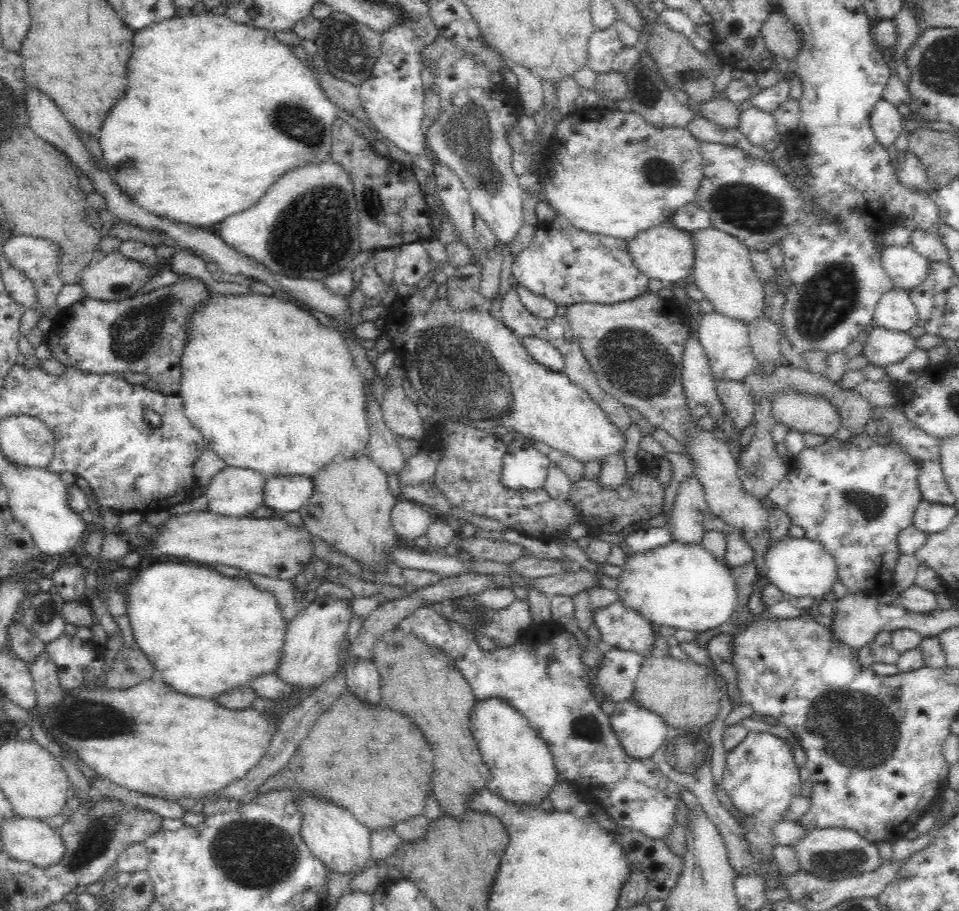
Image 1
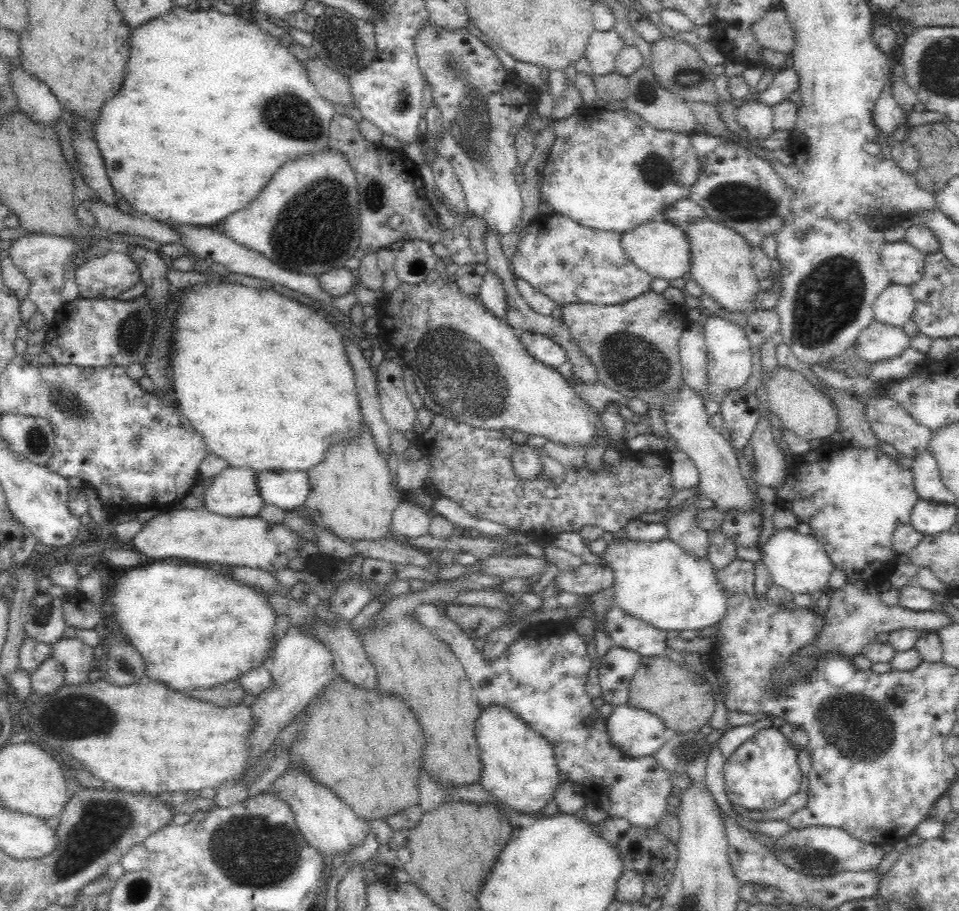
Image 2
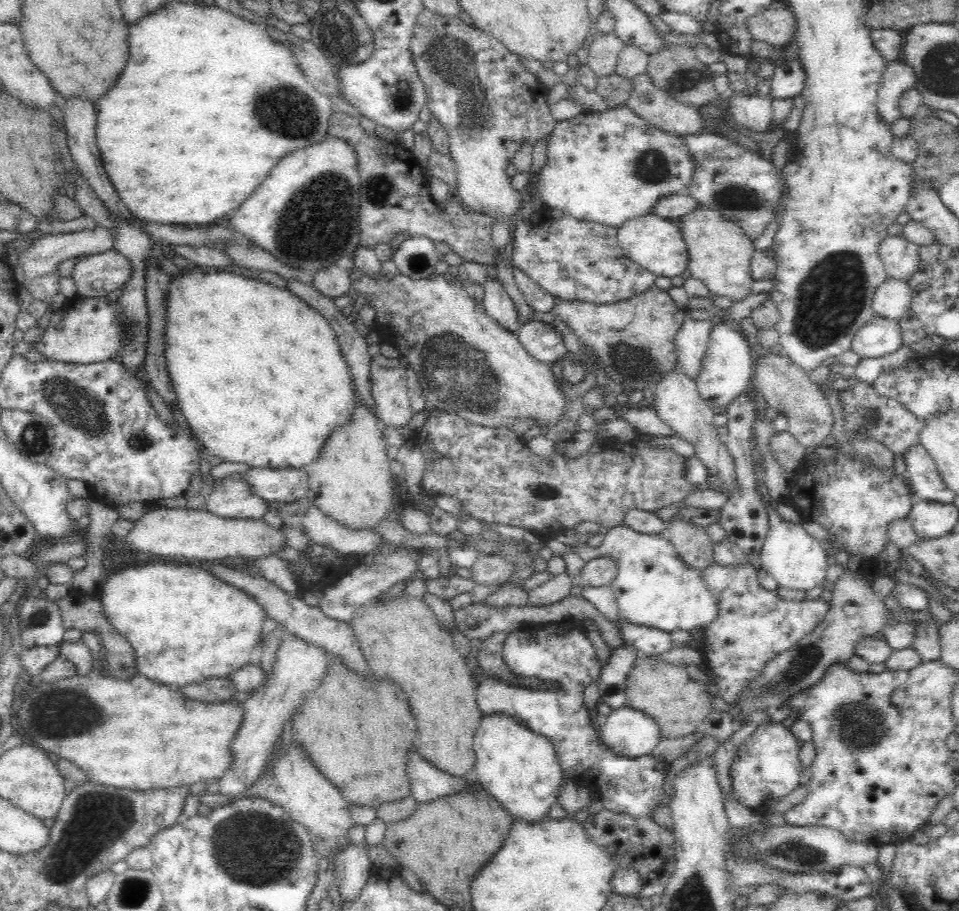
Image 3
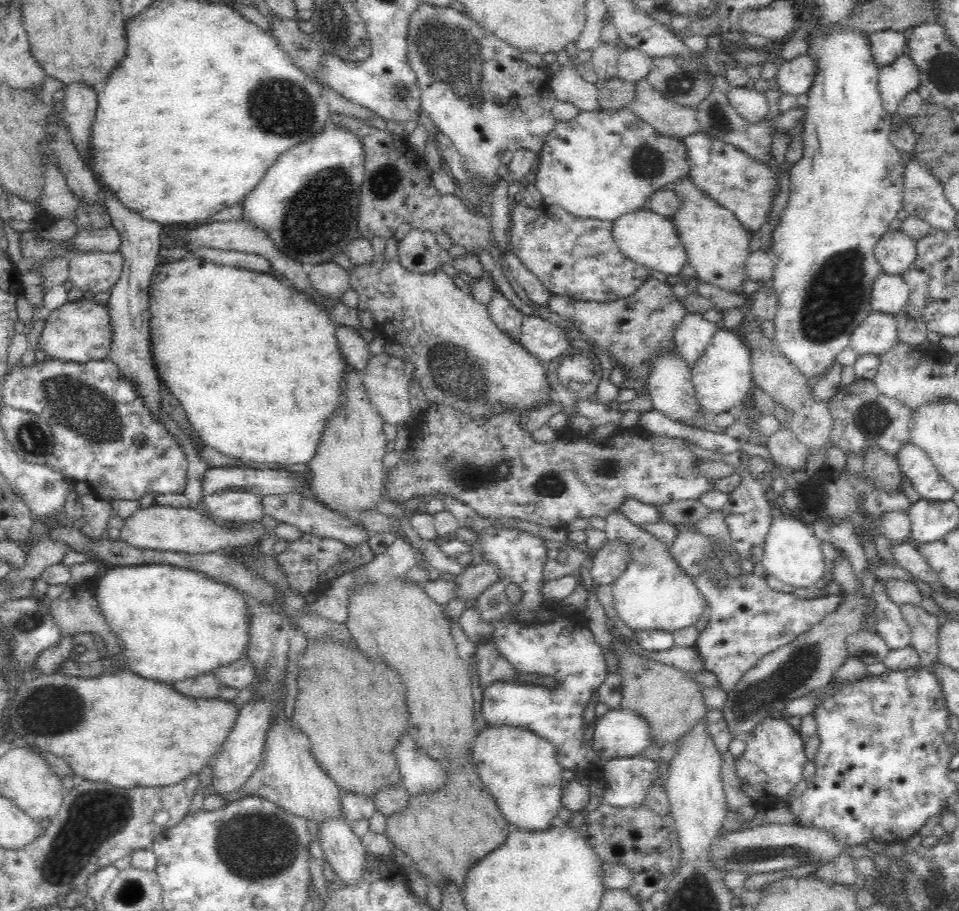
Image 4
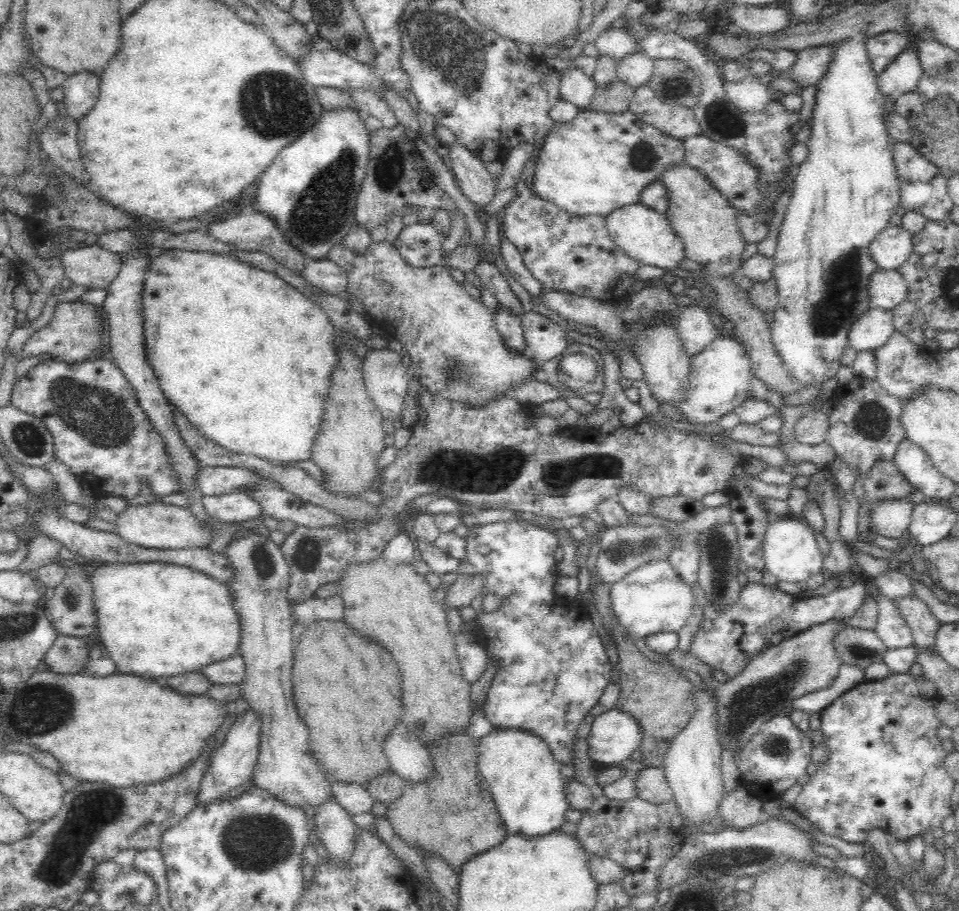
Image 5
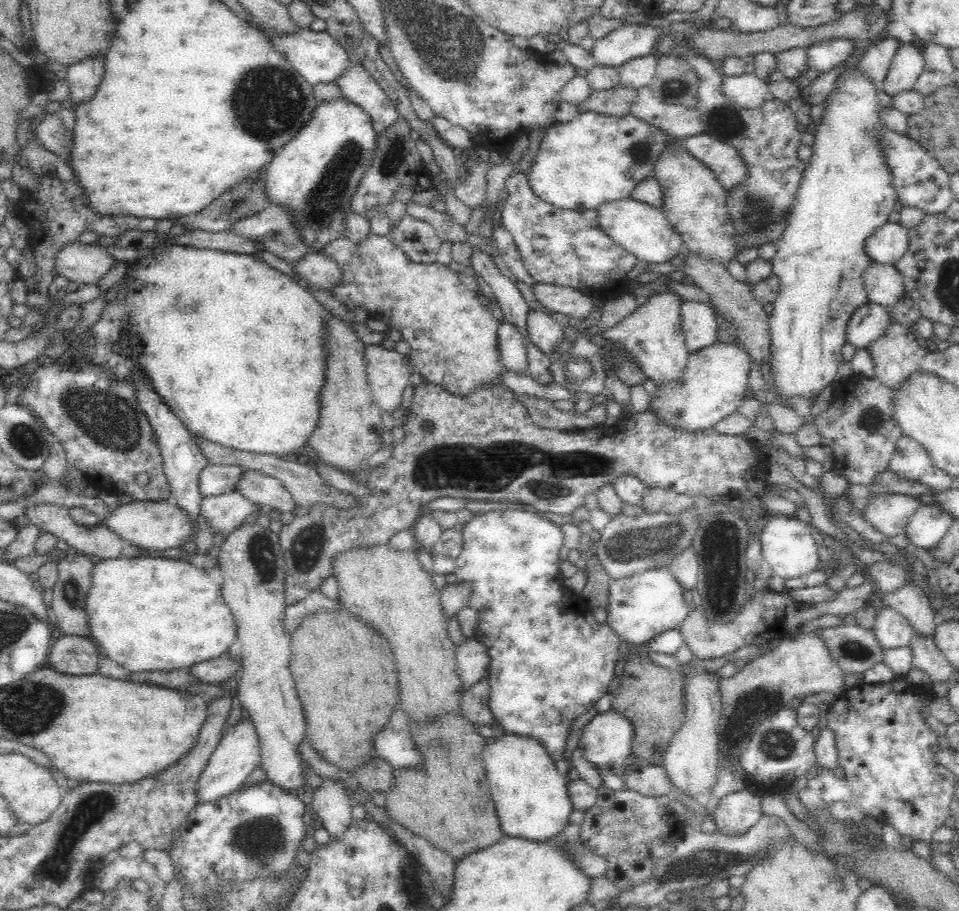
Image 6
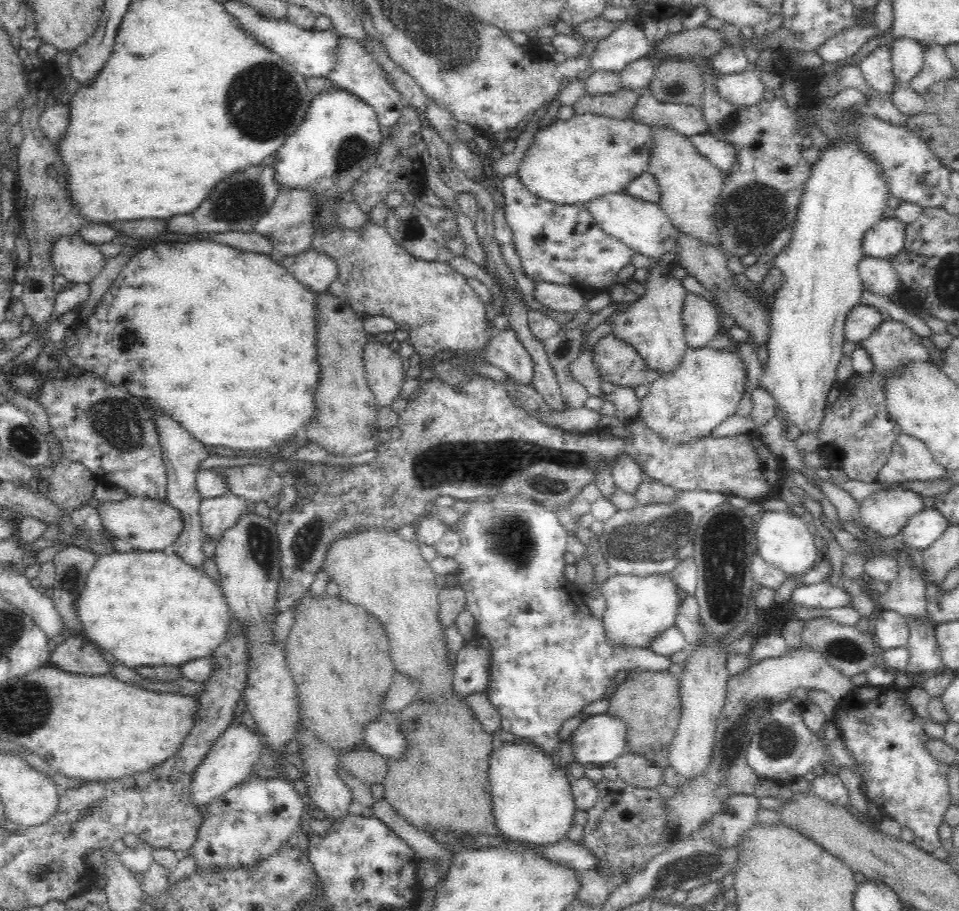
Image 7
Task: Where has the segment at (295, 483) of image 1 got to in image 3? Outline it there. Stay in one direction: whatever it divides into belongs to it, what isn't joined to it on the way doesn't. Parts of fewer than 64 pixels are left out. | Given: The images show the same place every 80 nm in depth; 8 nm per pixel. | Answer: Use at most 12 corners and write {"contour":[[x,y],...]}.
{"contour":[[250,468],[250,488],[267,504],[306,496],[304,468]]}

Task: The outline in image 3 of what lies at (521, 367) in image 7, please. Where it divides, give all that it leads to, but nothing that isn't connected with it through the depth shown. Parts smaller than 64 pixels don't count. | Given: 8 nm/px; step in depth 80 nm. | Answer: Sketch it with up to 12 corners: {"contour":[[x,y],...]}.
{"contour":[[497,278],[484,282],[481,302],[488,316],[520,330],[512,300]]}

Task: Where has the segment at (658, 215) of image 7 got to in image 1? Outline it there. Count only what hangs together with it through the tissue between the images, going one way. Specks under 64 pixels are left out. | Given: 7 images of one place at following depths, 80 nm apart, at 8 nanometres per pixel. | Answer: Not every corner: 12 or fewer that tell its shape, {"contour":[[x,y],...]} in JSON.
{"contour":[[671,225],[627,242],[649,279],[678,284],[694,272],[693,234]]}

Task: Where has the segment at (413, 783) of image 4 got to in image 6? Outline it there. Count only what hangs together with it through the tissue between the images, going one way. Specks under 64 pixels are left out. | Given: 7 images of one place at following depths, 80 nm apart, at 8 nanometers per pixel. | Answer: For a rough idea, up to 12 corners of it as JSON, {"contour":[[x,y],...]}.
{"contour":[[402,710],[374,738],[378,756],[396,770],[424,760]]}

